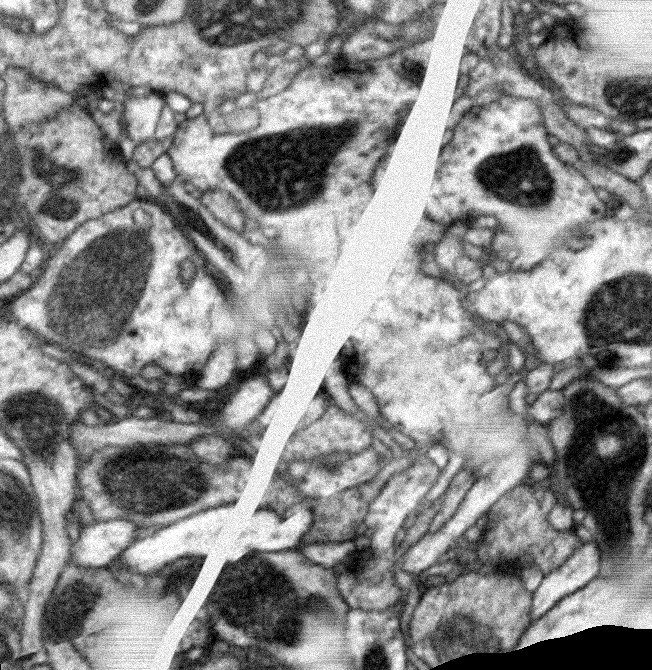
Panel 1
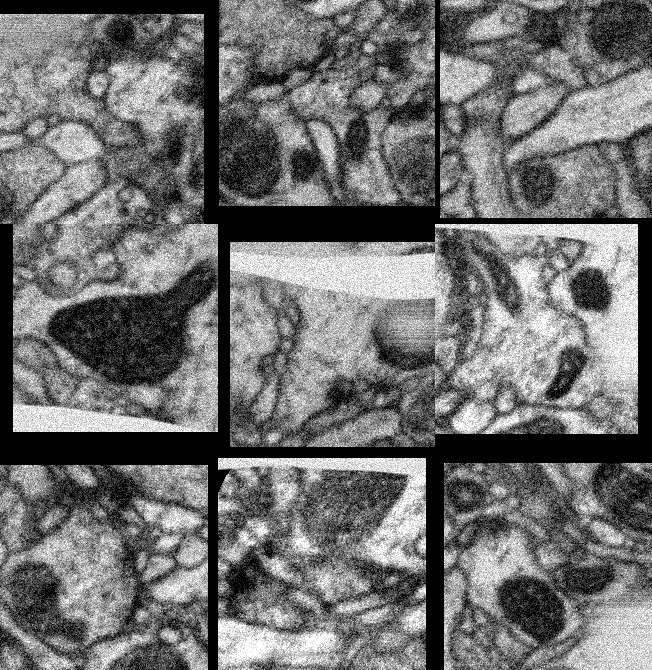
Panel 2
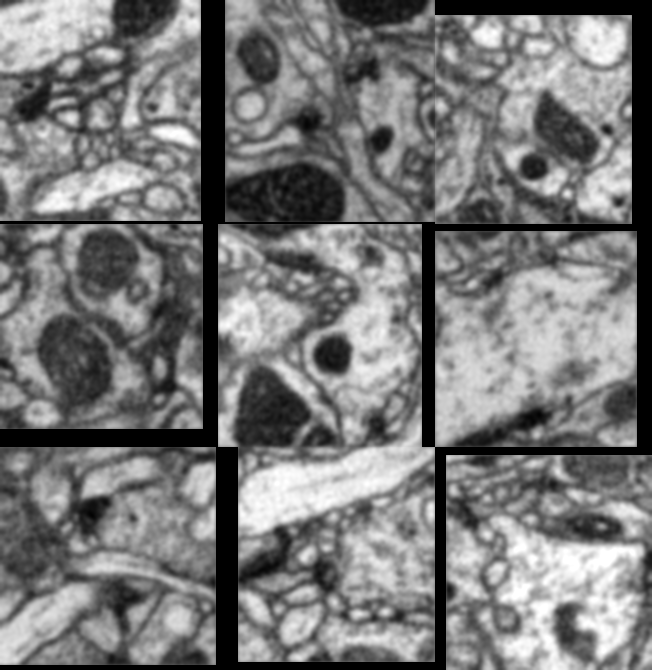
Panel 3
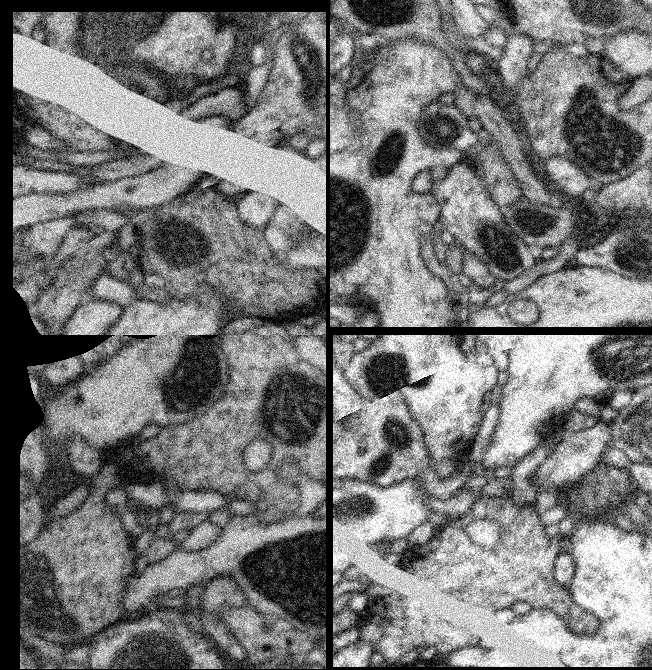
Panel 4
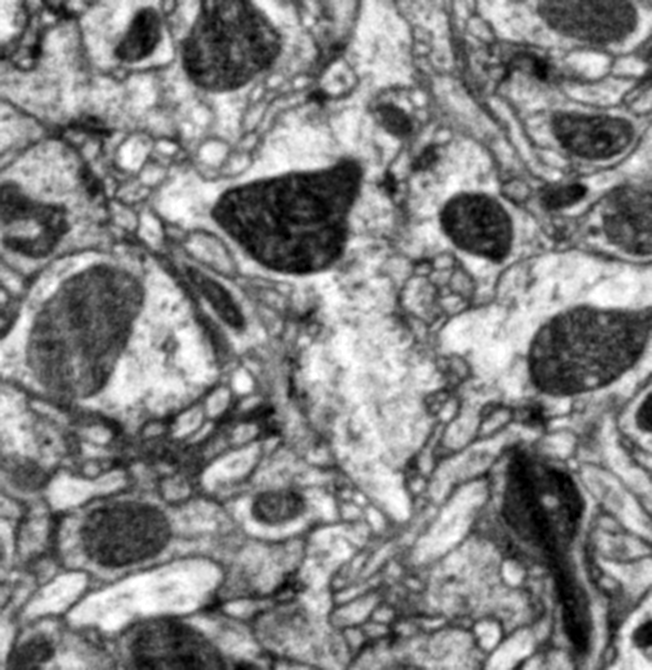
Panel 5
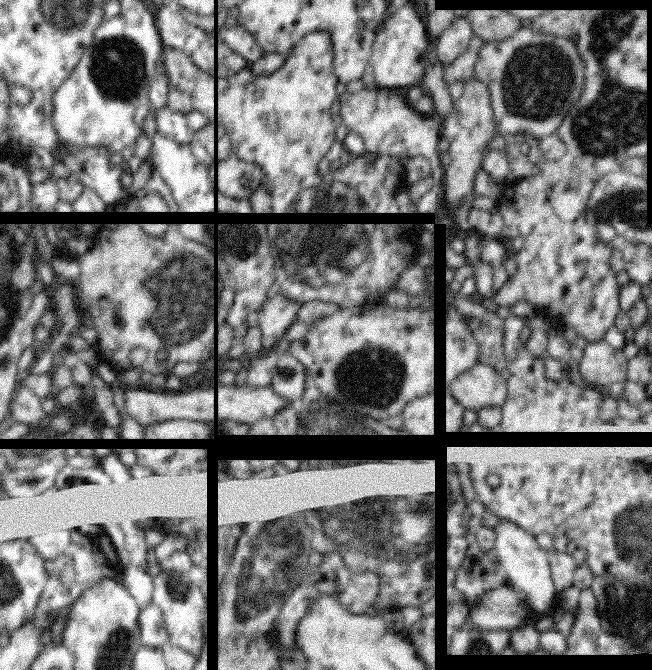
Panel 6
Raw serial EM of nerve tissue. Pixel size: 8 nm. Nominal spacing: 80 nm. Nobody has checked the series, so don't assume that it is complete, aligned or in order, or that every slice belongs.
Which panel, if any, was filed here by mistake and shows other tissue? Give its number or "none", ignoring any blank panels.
6

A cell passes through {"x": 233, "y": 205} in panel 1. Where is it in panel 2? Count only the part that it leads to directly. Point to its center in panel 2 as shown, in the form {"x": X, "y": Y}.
{"x": 30, "y": 351}

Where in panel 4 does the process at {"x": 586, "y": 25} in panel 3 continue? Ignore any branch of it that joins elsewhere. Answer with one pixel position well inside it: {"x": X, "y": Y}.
{"x": 636, "y": 55}

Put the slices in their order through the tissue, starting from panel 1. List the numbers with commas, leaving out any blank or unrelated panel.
1, 5, 2, 4, 3

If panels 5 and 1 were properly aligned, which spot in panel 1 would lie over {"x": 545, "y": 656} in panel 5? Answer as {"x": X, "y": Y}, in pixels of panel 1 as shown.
{"x": 584, "y": 596}

